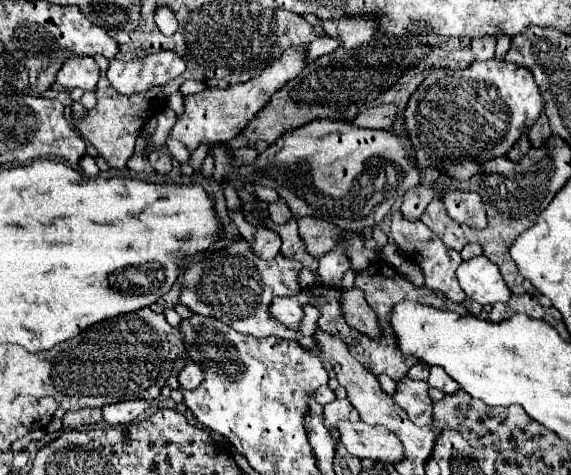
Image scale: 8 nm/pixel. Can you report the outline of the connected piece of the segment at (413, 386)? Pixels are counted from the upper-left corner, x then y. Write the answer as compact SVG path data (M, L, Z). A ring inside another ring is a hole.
M405 375L403 379L397 381L397 389L393 393L393 401L419 427L433 427L433 419L431 419L433 401L427 391L429 385L425 381L415 381Z

